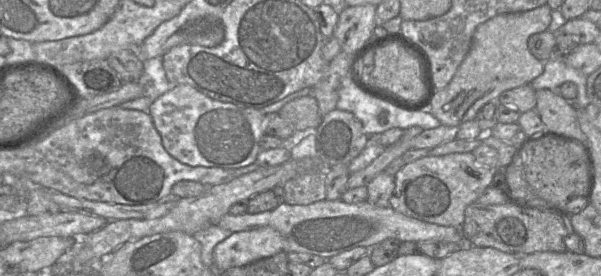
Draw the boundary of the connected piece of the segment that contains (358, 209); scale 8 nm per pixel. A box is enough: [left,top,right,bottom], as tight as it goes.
[217,199,464,260]

